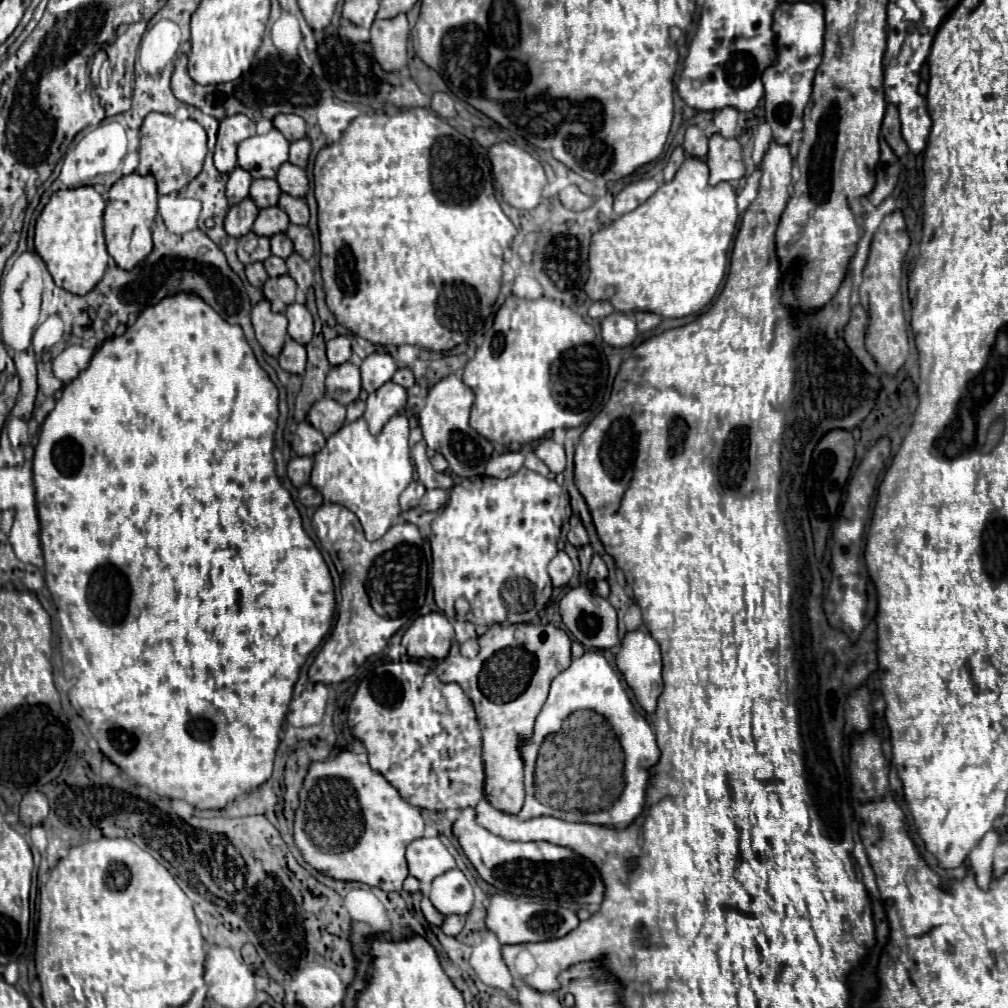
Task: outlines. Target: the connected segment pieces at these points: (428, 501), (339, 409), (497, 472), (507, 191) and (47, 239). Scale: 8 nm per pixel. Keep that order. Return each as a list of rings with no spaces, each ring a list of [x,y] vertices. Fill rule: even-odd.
[[[434,488],[434,490],[426,490],[422,502],[420,502],[420,510],[440,510],[448,500],[448,490],[442,490],[442,488]]]
[[[324,396],[308,412],[308,422],[314,424],[314,428],[318,428],[328,438],[344,426],[346,408],[342,404],[338,404],[336,400],[332,400],[330,396]]]
[[[506,452],[500,456],[492,456],[492,460],[488,462],[486,474],[494,476],[494,478],[508,478],[512,474],[516,474],[524,464],[524,454],[522,452]]]
[[[498,142],[488,150],[488,158],[492,162],[492,172],[496,182],[502,188],[502,198],[504,202],[508,202],[514,208],[520,210],[530,210],[536,208],[540,204],[542,198],[542,188],[546,186],[546,174],[544,168],[540,166],[538,160],[534,160],[526,150],[522,150],[516,144],[508,144],[508,142]]]
[[[82,186],[74,190],[58,190],[52,194],[50,202],[36,220],[34,246],[44,260],[54,282],[72,292],[88,294],[104,276],[108,266],[108,250],[104,244],[104,198],[94,190],[94,186]]]

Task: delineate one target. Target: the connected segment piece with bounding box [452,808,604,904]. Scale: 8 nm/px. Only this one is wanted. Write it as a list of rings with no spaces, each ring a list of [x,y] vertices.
[[[464,808],[460,812],[460,818],[454,822],[452,832],[472,866],[478,870],[480,878],[500,892],[574,904],[600,904],[604,898],[604,884],[596,868],[582,856],[576,856],[570,848],[554,846],[550,842],[504,840],[476,822],[474,808]]]

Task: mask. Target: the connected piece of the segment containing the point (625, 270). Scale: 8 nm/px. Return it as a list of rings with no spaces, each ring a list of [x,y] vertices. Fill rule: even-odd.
[[[688,156],[672,182],[666,182],[634,212],[628,212],[592,236],[590,244],[590,276],[584,286],[592,300],[608,300],[620,312],[654,312],[664,318],[682,318],[704,310],[714,298],[728,262],[728,246],[732,242],[738,210],[736,190],[728,184],[708,184],[708,164]]]

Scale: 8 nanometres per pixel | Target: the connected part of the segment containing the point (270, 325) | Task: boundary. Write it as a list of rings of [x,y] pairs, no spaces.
[[[260,300],[252,308],[252,324],[256,330],[256,338],[260,346],[264,348],[264,352],[270,356],[278,356],[282,352],[284,338],[286,338],[286,326],[288,326],[286,316],[274,314],[270,310],[270,302]]]

